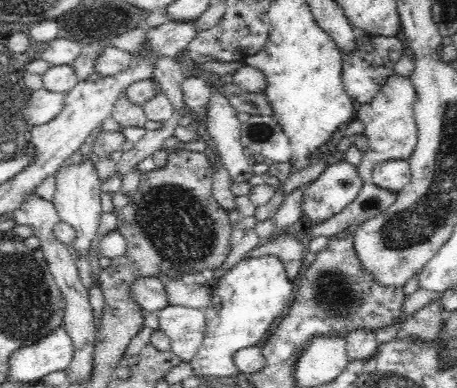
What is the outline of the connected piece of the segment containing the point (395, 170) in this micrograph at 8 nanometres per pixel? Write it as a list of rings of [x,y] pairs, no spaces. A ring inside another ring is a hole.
[[[388,159],[374,167],[371,183],[388,191],[399,193],[409,182],[411,169],[408,159]]]

